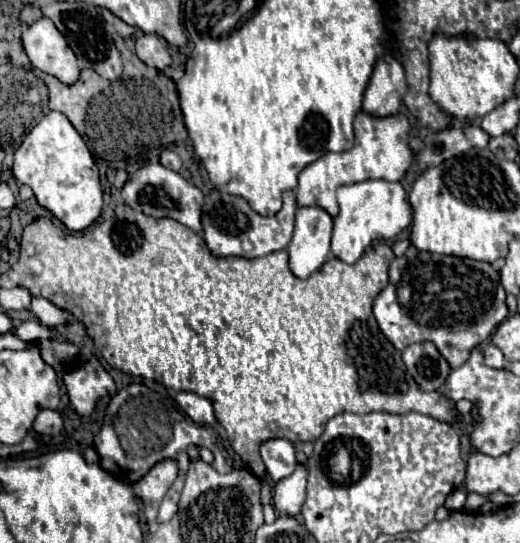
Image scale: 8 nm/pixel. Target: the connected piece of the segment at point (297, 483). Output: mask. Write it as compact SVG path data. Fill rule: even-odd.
M297 463L297 469L275 483L273 489L273 505L279 513L299 515L301 505L305 501L305 485L307 485L307 467Z

